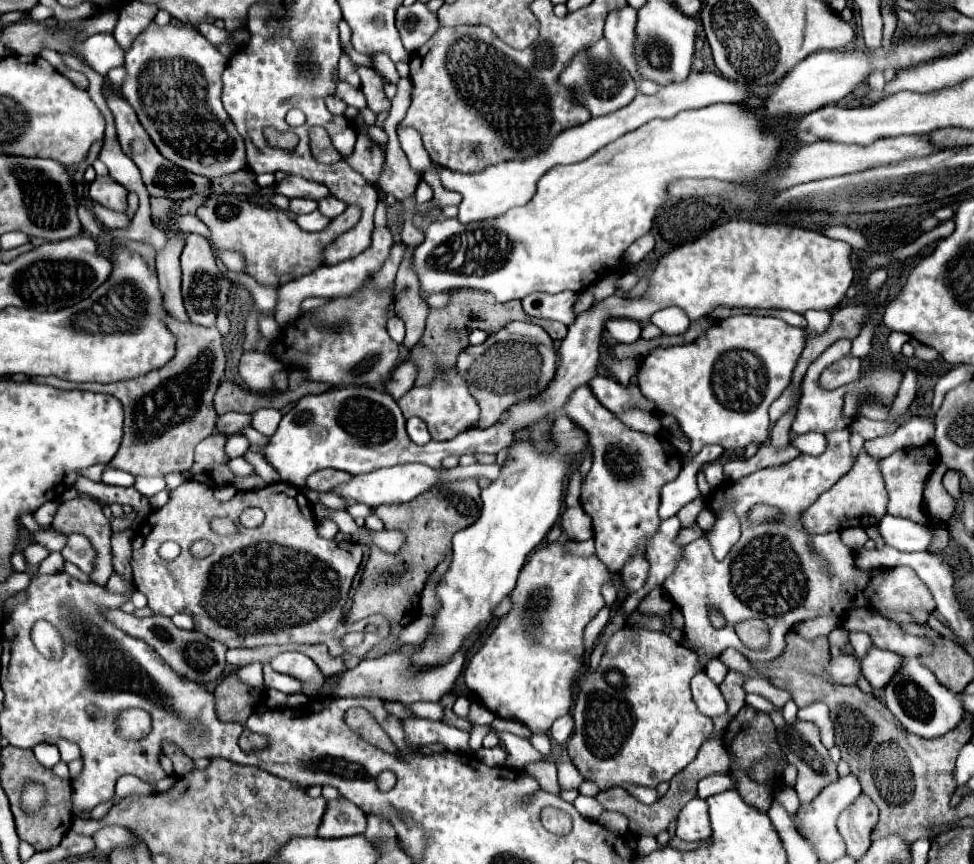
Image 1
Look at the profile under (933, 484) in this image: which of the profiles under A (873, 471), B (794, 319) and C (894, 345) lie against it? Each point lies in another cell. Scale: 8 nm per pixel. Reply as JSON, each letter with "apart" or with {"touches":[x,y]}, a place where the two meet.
{"A":"apart","B":"apart","C":"apart"}

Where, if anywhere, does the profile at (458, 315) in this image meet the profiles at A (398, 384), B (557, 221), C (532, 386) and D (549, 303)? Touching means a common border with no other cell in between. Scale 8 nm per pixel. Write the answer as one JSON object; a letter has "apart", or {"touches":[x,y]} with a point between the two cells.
{"A":{"touches":[416,369]},"B":{"touches":[488,292]},"C":{"touches":[500,328]},"D":{"touches":[524,309]}}

